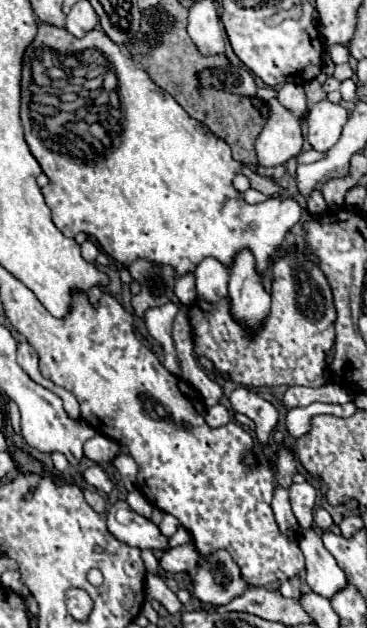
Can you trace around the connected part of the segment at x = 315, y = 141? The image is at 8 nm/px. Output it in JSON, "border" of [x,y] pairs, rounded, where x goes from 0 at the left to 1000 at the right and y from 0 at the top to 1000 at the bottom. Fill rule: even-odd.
{"border":[[[891,158],[858,164],[842,180],[842,228],[864,240],[896,240],[929,215],[935,199],[946,196],[946,177]]]}

